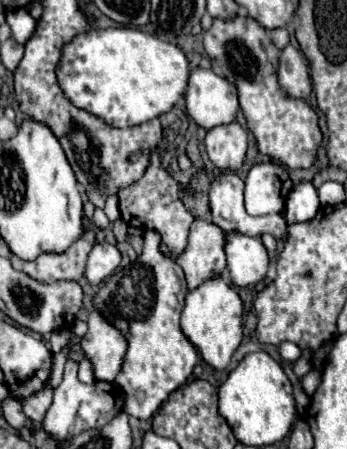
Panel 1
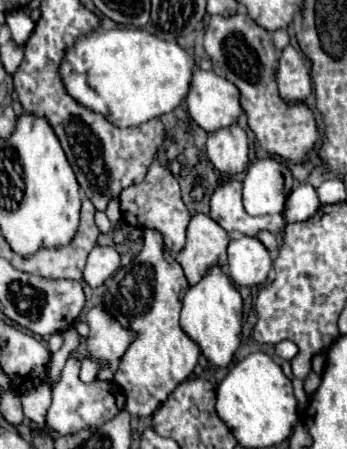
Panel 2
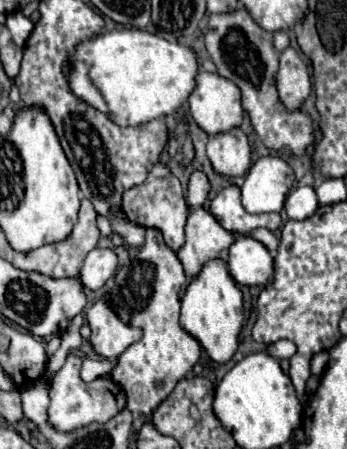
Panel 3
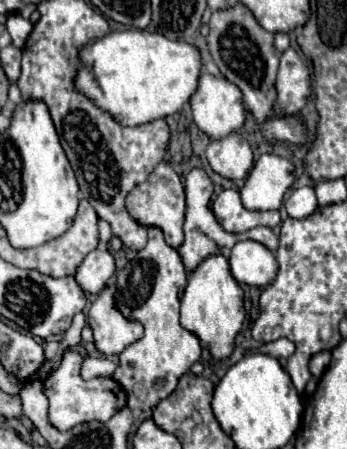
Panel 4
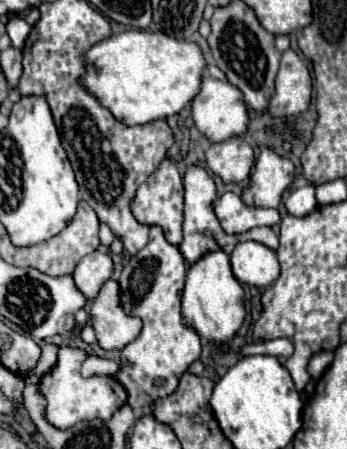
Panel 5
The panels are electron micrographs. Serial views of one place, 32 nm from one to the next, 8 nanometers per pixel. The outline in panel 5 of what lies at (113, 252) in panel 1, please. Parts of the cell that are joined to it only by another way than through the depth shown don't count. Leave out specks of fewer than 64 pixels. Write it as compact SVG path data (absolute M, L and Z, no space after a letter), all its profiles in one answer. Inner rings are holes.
M92 252L76 264L76 270L72 274L74 284L86 300L92 300L98 294L100 284L104 284L104 280L112 276L112 266L112 258L102 252Z

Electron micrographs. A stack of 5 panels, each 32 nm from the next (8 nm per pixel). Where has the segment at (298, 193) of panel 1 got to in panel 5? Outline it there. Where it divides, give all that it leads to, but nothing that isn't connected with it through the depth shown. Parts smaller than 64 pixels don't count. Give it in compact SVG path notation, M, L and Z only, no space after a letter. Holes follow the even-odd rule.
M306 184L300 188L294 188L286 200L284 200L288 212L292 212L294 216L306 216L308 212L312 212L312 208L316 208L316 196L314 196L314 186Z

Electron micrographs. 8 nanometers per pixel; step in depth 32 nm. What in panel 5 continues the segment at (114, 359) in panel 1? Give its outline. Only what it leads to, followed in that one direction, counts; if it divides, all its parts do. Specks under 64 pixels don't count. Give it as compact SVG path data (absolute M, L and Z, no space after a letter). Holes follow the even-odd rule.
M106 280L90 306L90 320L104 350L122 350L142 328L142 320L124 312L118 280Z

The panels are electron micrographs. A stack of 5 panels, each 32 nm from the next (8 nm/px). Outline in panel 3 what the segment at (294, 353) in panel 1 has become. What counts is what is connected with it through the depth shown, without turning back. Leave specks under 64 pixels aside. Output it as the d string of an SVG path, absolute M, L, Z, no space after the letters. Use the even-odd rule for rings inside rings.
M278 340L278 342L274 342L274 344L268 346L268 352L274 358L290 358L296 352L296 344L290 342L290 340Z

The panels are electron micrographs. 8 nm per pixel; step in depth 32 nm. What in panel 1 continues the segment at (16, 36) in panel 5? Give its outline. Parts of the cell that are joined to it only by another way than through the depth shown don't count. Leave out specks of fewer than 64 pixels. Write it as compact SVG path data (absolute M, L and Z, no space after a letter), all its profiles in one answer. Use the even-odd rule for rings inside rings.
M18 8L18 10L12 10L6 14L6 22L12 30L12 38L18 42L18 44L26 44L26 40L32 36L34 28L36 28L36 22L34 18L28 14L26 8Z

